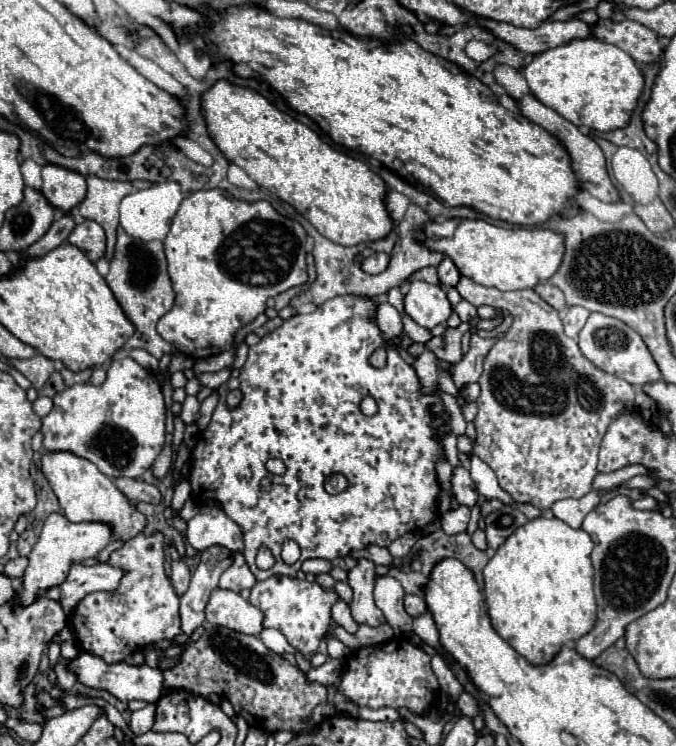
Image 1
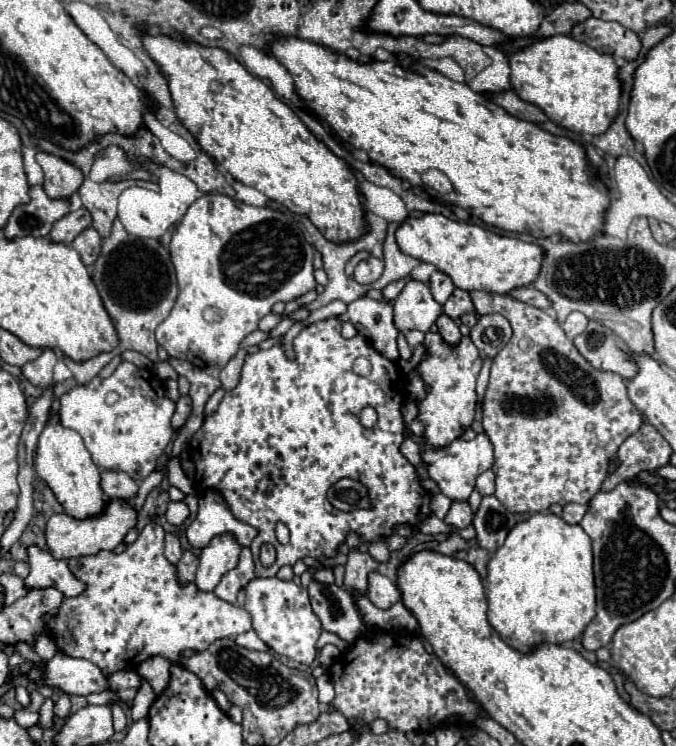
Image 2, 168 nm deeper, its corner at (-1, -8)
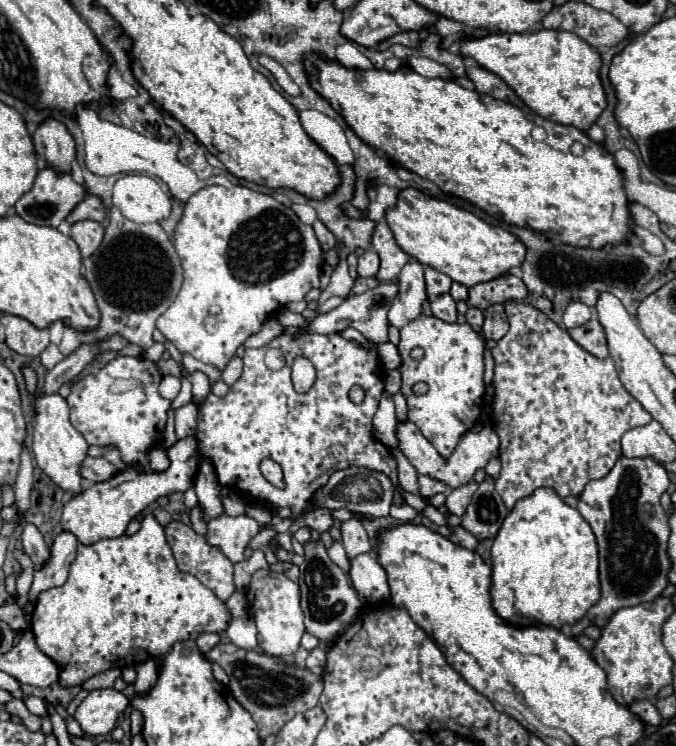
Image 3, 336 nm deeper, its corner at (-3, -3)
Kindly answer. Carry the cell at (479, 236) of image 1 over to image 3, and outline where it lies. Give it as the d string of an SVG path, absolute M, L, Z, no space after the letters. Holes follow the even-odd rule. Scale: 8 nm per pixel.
M412 187L398 193L398 203L386 213L386 221L400 249L422 265L434 267L466 287L498 279L510 273L512 267L520 267L526 259L526 245L510 231L494 227L470 211L458 209Z

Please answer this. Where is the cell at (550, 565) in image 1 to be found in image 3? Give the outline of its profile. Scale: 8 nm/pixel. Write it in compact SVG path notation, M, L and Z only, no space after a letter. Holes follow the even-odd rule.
M536 489L530 497L520 499L504 519L492 545L492 607L510 625L530 627L548 625L562 629L578 623L600 599L598 583L598 547L590 525L584 517L566 505L550 489Z

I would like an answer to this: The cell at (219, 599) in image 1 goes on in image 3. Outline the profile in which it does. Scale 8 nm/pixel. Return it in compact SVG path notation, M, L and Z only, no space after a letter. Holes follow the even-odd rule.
M154 515L142 519L142 527L132 537L102 539L94 545L78 545L78 555L70 565L68 581L62 587L40 593L32 613L32 633L36 645L52 657L60 667L60 685L82 685L86 679L104 669L124 669L152 657L164 657L172 645L186 639L196 639L202 633L224 633L232 621L232 613L208 587L194 575L182 573L174 561L166 541L164 527Z

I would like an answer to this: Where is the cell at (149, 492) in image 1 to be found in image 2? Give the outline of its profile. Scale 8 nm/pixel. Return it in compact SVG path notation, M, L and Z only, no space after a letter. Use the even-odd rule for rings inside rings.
M104 470L100 472L100 488L108 498L118 498L118 500L132 500L138 492L138 484L122 472L116 470Z

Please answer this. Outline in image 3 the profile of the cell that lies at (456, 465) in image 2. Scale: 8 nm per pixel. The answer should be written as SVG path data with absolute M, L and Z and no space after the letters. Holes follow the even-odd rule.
M412 421L398 425L398 439L400 439L402 453L408 457L408 461L416 467L416 471L420 475L428 475L432 479L438 479L438 481L446 483L450 489L456 489L456 487L470 483L478 469L482 469L492 457L498 457L498 435L490 425L484 425L484 429L480 433L472 433L472 431L464 433L464 437L458 441L454 453L448 459L444 459L434 449L434 445L416 429L416 425L412 425Z

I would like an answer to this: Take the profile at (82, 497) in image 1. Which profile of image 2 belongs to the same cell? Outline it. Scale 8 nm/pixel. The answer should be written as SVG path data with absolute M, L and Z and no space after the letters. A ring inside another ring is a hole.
M52 414L38 438L36 448L36 474L50 486L58 502L64 506L64 512L74 518L90 518L102 514L106 498L100 488L100 468L92 462L90 452L86 450L82 436L74 430L68 430L60 424L58 414Z

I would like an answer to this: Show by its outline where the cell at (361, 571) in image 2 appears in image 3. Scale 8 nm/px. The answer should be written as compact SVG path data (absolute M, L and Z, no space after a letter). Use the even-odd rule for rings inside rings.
M356 519L342 523L342 543L344 543L348 559L354 559L354 557L358 557L362 553L372 551L368 535L366 535L362 523L356 521Z

